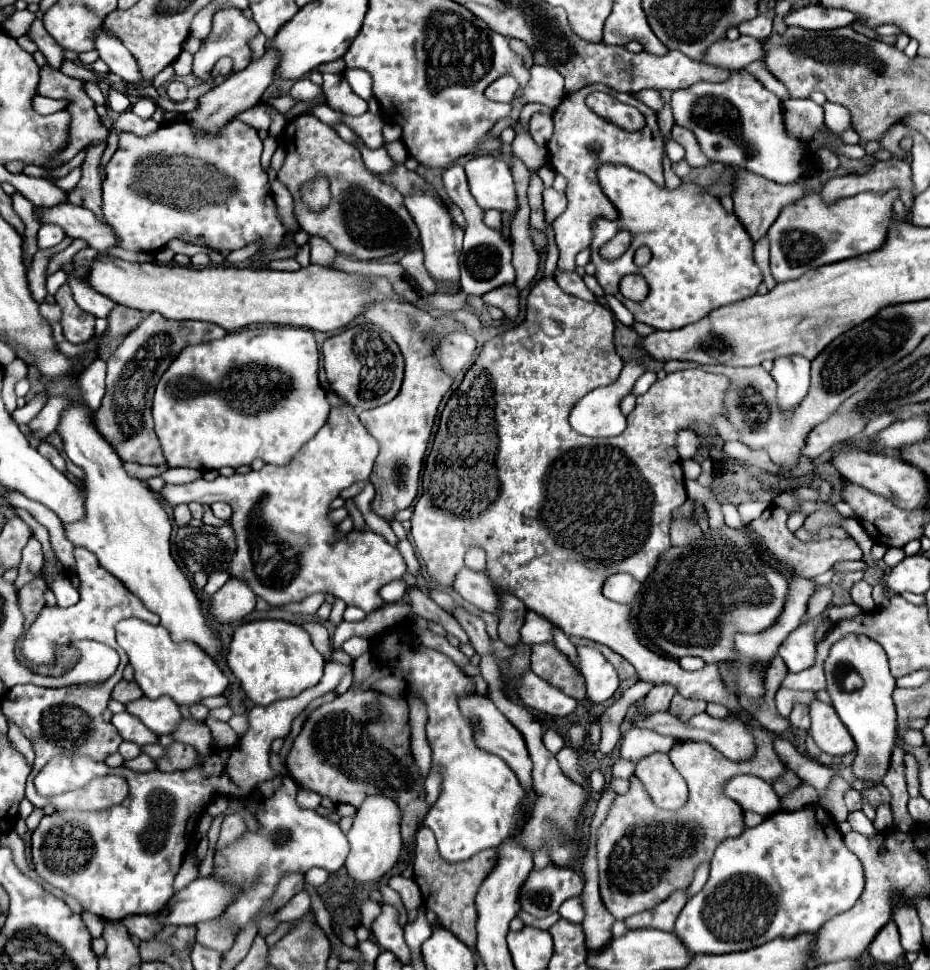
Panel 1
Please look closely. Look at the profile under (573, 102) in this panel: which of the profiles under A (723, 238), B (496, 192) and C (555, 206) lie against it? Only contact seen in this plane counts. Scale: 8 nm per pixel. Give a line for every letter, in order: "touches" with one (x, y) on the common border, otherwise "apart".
A: touches (610, 199)
B: apart
C: touches (565, 207)

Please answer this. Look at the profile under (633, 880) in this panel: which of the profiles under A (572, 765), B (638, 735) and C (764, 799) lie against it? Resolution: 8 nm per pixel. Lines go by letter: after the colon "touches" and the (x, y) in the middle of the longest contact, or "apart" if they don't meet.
A: apart
B: touches (673, 746)
C: touches (741, 774)

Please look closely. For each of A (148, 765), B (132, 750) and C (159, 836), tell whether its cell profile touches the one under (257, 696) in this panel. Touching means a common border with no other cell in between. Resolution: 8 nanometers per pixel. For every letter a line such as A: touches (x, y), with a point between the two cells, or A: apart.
A: apart
B: apart
C: touches (294, 696)

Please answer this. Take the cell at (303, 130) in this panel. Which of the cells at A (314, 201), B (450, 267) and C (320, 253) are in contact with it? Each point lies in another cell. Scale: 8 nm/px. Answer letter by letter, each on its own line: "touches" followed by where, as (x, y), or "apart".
A: touches (329, 193)
B: touches (412, 219)
C: touches (326, 241)

